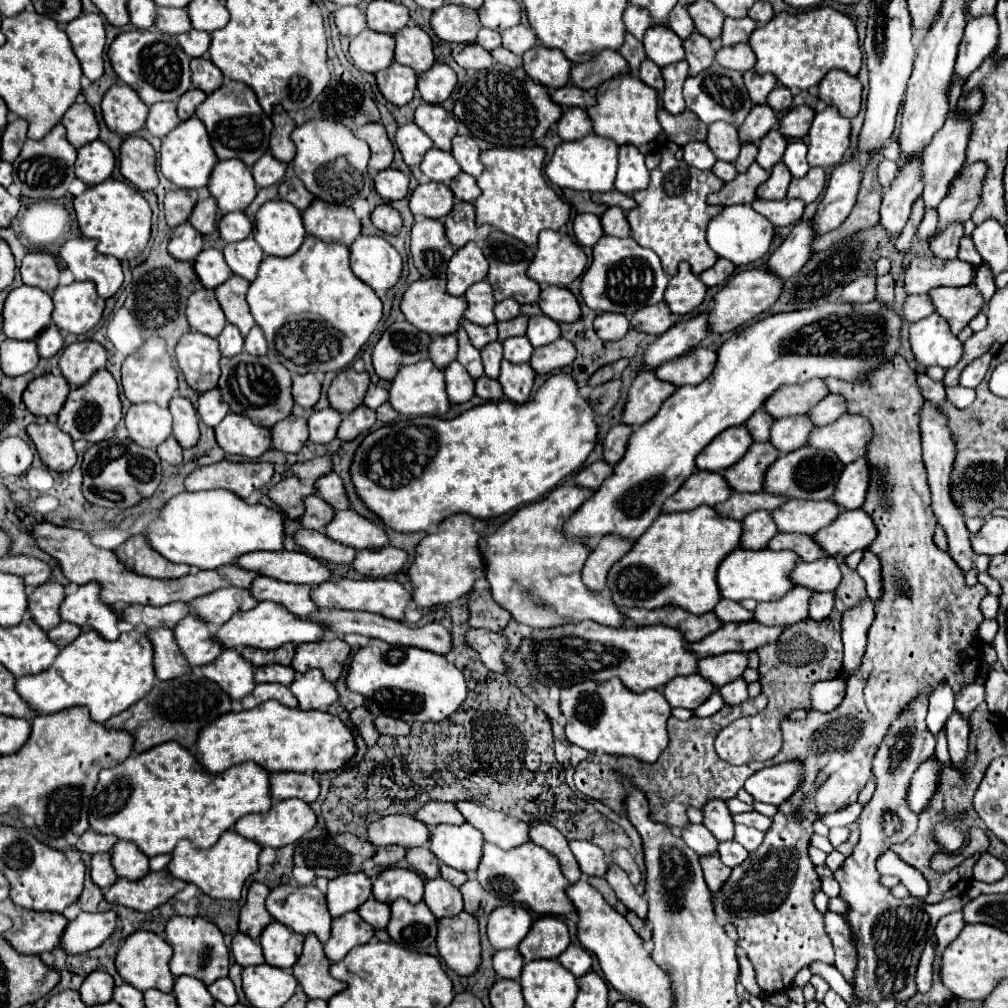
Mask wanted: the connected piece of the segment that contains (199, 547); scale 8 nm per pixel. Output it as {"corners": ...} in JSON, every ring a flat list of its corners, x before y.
{"corners":[[230,490,182,492,168,500,160,518,146,528,146,538,170,562,214,570,236,562,248,552,262,548,284,550,284,518,280,510,264,504,246,504,246,500,236,498]]}

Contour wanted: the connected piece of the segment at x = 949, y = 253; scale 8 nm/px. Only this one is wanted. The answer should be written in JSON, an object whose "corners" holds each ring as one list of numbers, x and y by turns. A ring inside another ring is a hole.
{"corners":[[954,222,952,226,948,226,948,230,944,230,944,234,934,234,932,238,928,238,928,246,932,248,932,254,938,258,956,258,958,252,958,240,964,236,964,224]]}

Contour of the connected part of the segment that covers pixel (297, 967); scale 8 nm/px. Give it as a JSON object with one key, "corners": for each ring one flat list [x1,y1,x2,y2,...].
{"corners":[[308,934,304,940,304,950,298,962,292,966,292,974,298,978,298,984,310,1000,330,1000,334,994,346,988,344,982,330,976,328,968,330,962,324,956,320,940,314,934]]}

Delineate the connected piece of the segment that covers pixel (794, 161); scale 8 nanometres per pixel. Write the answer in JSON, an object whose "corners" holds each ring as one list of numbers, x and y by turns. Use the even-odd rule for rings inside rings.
{"corners":[[790,140,782,156,782,162,786,164,786,168,794,178,802,178,810,170,806,162,806,144,802,140]]}

